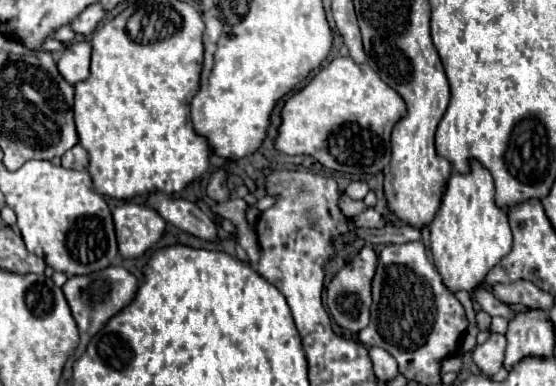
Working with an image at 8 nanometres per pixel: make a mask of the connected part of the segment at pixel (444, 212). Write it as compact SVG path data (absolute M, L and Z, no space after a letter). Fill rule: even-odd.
M472 160L470 166L470 174L452 172L440 212L430 224L430 252L434 258L434 266L440 272L444 286L452 294L458 290L476 290L484 282L484 276L512 248L508 214L494 202L494 180L490 172L476 160Z

